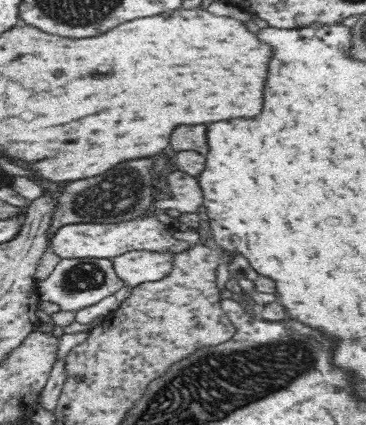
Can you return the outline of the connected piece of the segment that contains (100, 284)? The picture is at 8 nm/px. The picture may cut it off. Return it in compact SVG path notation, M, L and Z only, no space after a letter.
M63 258L45 280L36 281L40 300L59 306L59 310L73 312L93 306L103 298L115 294L126 284L116 275L112 260L105 258Z

